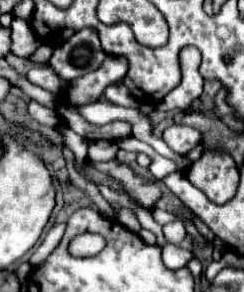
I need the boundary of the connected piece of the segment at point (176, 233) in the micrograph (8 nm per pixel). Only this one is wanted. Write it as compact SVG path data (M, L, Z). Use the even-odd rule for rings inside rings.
M176 220L176 222L170 222L170 224L164 226L164 238L166 238L166 242L170 242L170 244L180 244L180 242L184 240L184 236L186 236L184 222Z

